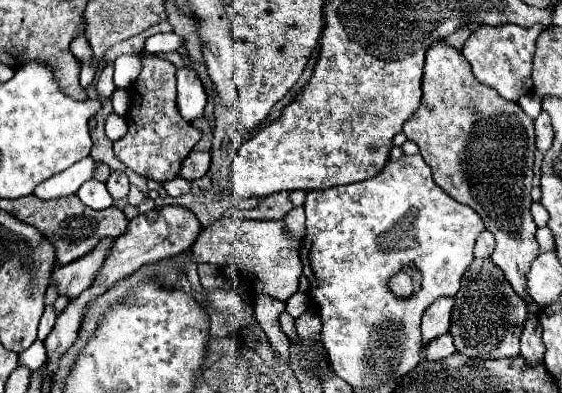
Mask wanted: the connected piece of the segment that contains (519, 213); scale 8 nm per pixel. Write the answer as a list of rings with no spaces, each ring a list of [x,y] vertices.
[[[435,40],[433,46],[427,50],[425,68],[423,68],[423,98],[421,106],[413,112],[411,120],[403,124],[403,134],[415,142],[421,150],[423,160],[429,164],[433,172],[433,182],[451,198],[461,204],[473,206],[473,210],[483,218],[485,228],[495,236],[495,250],[491,260],[505,272],[505,278],[511,282],[513,290],[527,302],[527,322],[521,334],[521,354],[527,364],[543,362],[543,340],[541,340],[541,324],[539,324],[539,306],[527,294],[527,272],[529,264],[539,256],[539,244],[535,238],[537,224],[529,214],[531,208],[531,180],[533,180],[533,152],[535,152],[535,134],[533,134],[533,120],[515,104],[503,100],[493,88],[477,82],[473,72],[469,70],[469,62],[465,56],[449,46],[445,40]]]

